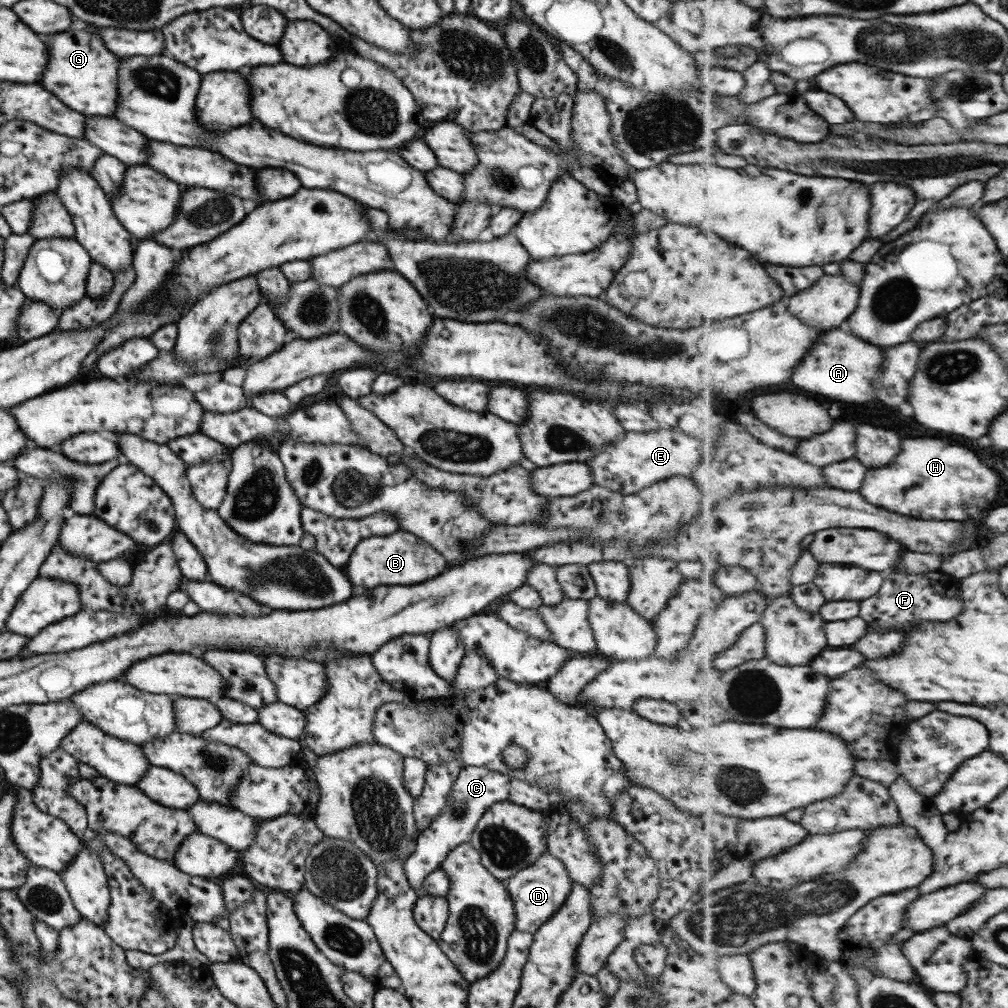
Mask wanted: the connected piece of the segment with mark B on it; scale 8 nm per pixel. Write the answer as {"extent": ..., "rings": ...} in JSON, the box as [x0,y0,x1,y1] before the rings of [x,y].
{"extent":[346,532,446,588],"rings":[[[394,532],[390,536],[372,536],[362,540],[350,556],[346,574],[352,584],[374,588],[380,584],[418,584],[442,574],[446,560],[424,540],[408,532]]]}

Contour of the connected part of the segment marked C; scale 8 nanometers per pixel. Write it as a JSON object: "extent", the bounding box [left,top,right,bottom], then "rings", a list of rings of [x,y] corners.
{"extent":[404,765,553,897],"rings":[[[464,765],[456,782],[452,786],[452,793],[448,796],[446,808],[432,820],[415,840],[415,852],[404,862],[404,872],[410,886],[416,890],[418,897],[426,895],[422,884],[428,874],[438,870],[442,862],[454,848],[460,844],[469,843],[472,833],[488,807],[500,801],[519,804],[521,807],[535,810],[547,810],[553,798],[543,789],[525,781],[512,779],[503,773],[478,766]]]}

